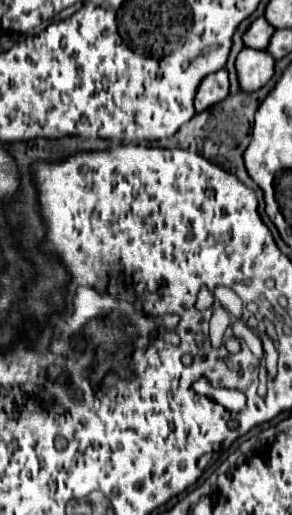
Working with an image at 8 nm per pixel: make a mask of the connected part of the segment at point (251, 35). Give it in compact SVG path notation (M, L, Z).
M260 17L248 27L244 35L244 45L252 49L266 49L266 45L270 43L270 35L274 35L274 31L276 29L270 27L270 23L264 17Z

